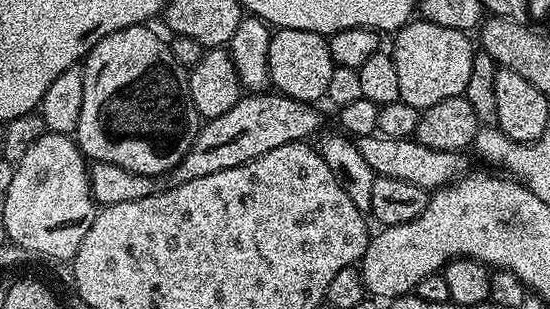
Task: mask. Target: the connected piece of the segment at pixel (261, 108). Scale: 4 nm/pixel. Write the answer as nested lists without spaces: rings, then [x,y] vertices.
[[[278,93],[244,94],[237,105],[233,105],[233,109],[221,113],[221,117],[206,120],[196,130],[189,153],[185,153],[179,164],[166,175],[142,175],[121,169],[121,165],[92,162],[89,167],[91,195],[100,208],[121,205],[121,201],[141,201],[150,195],[160,195],[168,187],[185,185],[185,181],[209,177],[209,173],[221,173],[221,169],[245,165],[269,153],[269,149],[277,149],[277,145],[310,140],[310,135],[318,136],[324,130],[323,115],[317,108],[315,103],[302,103]]]

